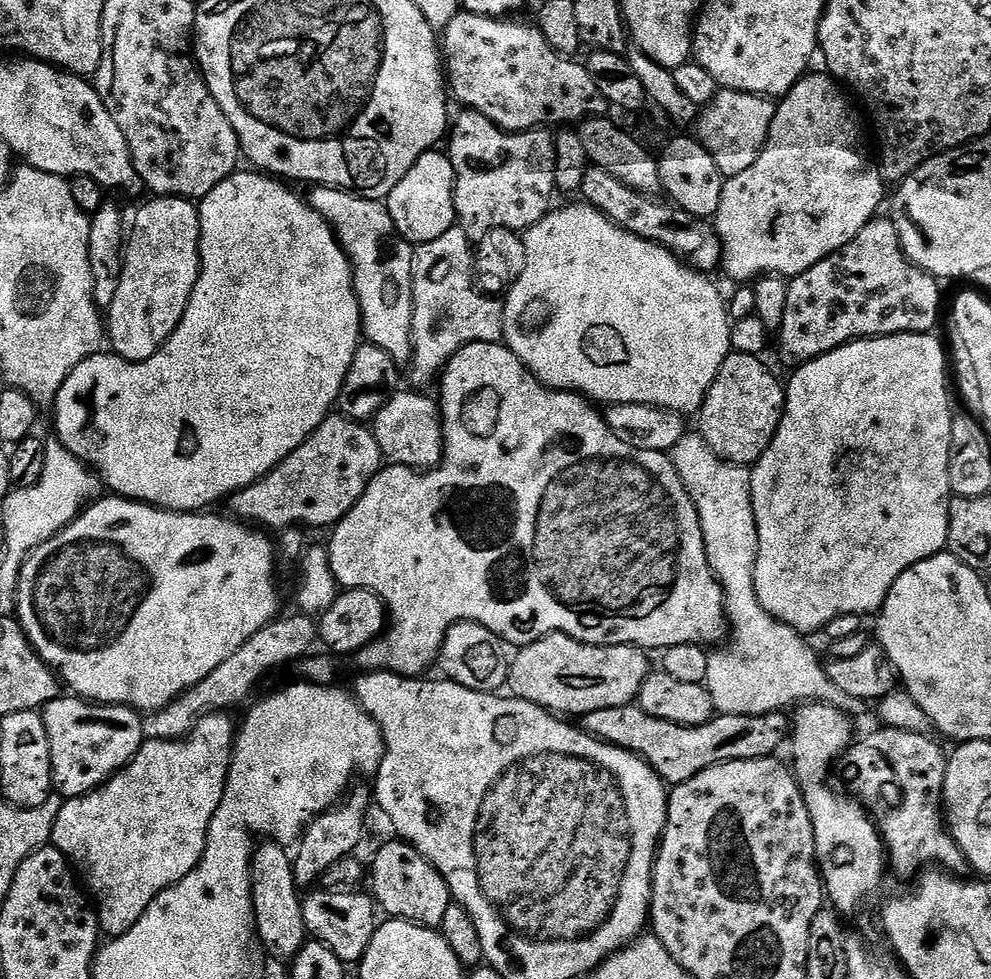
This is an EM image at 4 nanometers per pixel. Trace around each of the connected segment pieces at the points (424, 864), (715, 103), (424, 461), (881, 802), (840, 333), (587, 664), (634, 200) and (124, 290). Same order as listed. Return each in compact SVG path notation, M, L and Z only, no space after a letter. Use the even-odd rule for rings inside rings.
M392 838L389 844L377 850L372 866L370 862L370 882L371 878L371 895L379 911L388 918L408 920L423 928L439 929L442 918L446 918L446 910L454 903L442 874L438 874L436 867L422 858L422 854L418 854L413 844L406 844L399 838Z
M721 90L699 113L698 139L716 157L718 170L724 177L737 176L742 170L750 170L764 148L774 122L776 104L767 96L755 96L749 92Z
M397 390L386 402L386 406L382 406L382 410L378 410L378 414L372 417L370 421L370 427L372 433L374 434L374 438L378 442L378 446L380 447L380 455L383 457L388 464L401 464L402 466L406 466L407 468L414 468L417 470L427 470L429 468L435 468L437 464L440 463L444 458L444 421L440 419L440 405L437 403L435 399L432 400L420 390L407 390L408 392L404 392L405 390Z
M885 726L880 730L870 733L865 740L857 739L843 753L842 761L851 795L863 803L880 829L891 871L893 868L900 876L915 877L929 866L939 865L949 874L967 873L968 860L954 842L942 815L946 752L923 732Z
M874 218L842 250L830 254L822 262L810 266L802 274L788 280L786 314L778 333L780 356L791 366L809 364L812 360L850 344L873 336L893 336L903 332L931 333L940 320L940 287L937 277L912 264L900 245L898 230L891 219Z
M555 632L533 644L523 645L517 652L520 653L510 660L507 691L518 700L534 702L568 718L582 718L594 710L633 703L639 697L642 682L650 675L649 653L632 644L590 646Z
M591 165L588 168L587 174L583 176L579 195L593 208L599 209L617 225L624 227L628 232L634 233L635 236L644 237L647 240L661 244L682 258L696 256L695 259L693 258L692 264L697 271L706 274L711 273L710 270L715 267L717 269L723 261L723 248L720 237L717 236L715 229L711 225L702 226L700 224L703 223L700 222L678 223L677 213L669 205L666 205L666 207L656 202L657 199L626 186L598 166Z
M156 196L149 204L142 205L136 212L136 221L130 224L130 235L124 250L122 283L114 294L114 302L110 302L106 309L106 340L109 345L112 343L111 351L135 364L153 356L168 341L170 334L174 334L178 322L182 322L182 314L186 314L199 273L199 207L182 196Z

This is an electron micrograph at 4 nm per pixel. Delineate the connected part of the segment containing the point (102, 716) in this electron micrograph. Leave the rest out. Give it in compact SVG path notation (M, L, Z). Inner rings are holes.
M61 694L57 700L44 705L42 715L46 722L46 738L50 738L50 758L52 759L52 787L55 795L65 800L85 796L100 785L106 784L115 772L128 765L144 745L146 733L141 713L125 704L97 704L82 700L75 694Z

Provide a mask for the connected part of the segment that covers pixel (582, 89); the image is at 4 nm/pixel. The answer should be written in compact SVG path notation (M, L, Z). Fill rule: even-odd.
M461 10L456 17L450 22L450 26L446 26L446 30L442 34L442 64L443 67L446 69L446 84L447 87L450 89L451 95L460 105L463 105L465 109L471 110L473 112L480 112L483 116L488 116L492 119L496 124L500 125L501 128L509 131L509 132L531 132L533 130L540 130L543 129L545 126L552 126L548 124L560 124L556 126L572 126L575 125L577 122L581 122L583 120L587 120L589 117L599 117L601 114L607 113L609 111L610 105L608 101L602 98L602 94L598 90L598 86L594 82L594 78L588 72L587 67L583 63L575 64L577 61L572 58L565 58L560 55L560 53L556 52L550 46L550 42L546 42L546 38L540 32L540 29L536 27L535 23L528 22L528 24L523 24L522 21L516 20L520 18L501 18L498 16L479 16L478 14L470 14L469 12L465 12Z

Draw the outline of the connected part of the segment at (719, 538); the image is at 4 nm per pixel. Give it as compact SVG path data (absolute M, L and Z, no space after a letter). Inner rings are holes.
M685 434L670 453L674 470L678 470L678 478L682 478L698 510L706 558L724 591L730 635L723 646L708 652L704 679L716 712L722 716L761 716L811 702L832 705L859 720L867 714L869 701L851 697L830 682L825 661L816 657L815 650L804 641L807 639L774 619L758 602L754 586L758 530L752 505L752 474L743 463L720 456L699 434Z

